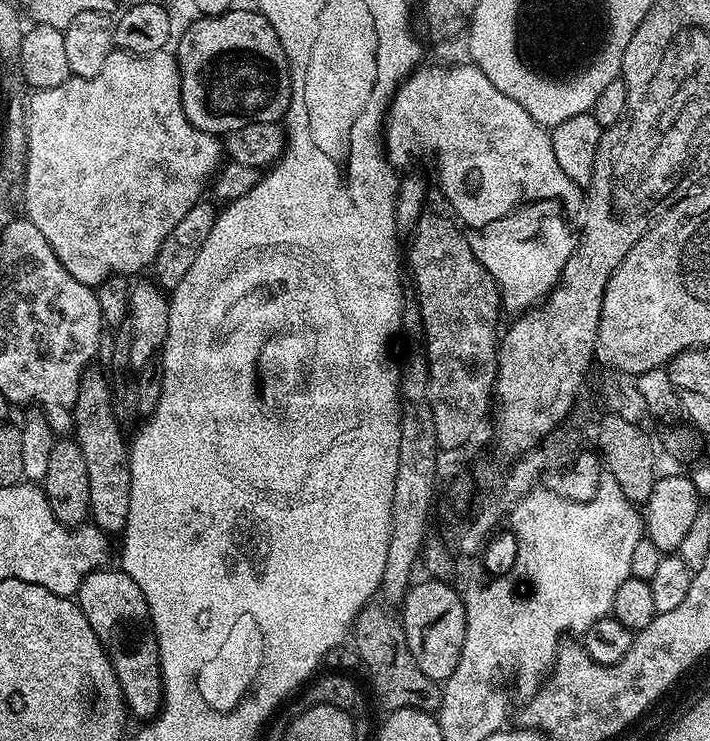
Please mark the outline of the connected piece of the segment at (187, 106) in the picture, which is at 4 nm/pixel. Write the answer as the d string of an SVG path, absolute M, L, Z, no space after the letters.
M233 7L220 16L200 16L179 36L174 44L176 64L180 68L180 97L186 118L198 130L213 134L227 134L250 122L270 122L285 119L292 97L292 71L274 34L274 26L263 14L251 7Z

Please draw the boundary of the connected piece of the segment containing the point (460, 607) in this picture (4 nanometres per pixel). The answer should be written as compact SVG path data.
M428 579L432 580L424 580L421 584L416 582L409 587L402 605L402 623L408 649L410 654L414 654L414 662L418 662L418 670L422 670L422 674L426 674L426 678L443 682L450 678L450 674L454 674L454 666L458 666L458 658L462 654L462 642L466 638L466 626L468 623L466 622L463 595L457 589L455 592L450 585L444 584L448 582L443 579Z

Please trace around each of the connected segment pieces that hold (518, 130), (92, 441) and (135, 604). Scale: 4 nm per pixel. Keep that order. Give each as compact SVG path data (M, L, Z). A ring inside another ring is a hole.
M471 62L452 64L449 68L424 67L417 67L411 76L406 77L400 83L399 88L392 95L388 111L384 117L382 151L388 157L389 164L397 170L410 167L419 158L420 148L426 155L433 156L436 159L436 180L440 183L440 192L448 199L449 206L456 211L454 213L455 219L461 225L467 226L469 229L472 227L484 230L487 229L489 224L494 223L498 218L502 218L505 212L511 212L521 207L525 202L535 202L537 200L565 202L564 200L572 200L578 195L576 184L570 182L570 178L566 178L566 174L562 174L562 166L558 166L558 158L554 158L554 146L549 129L538 122L534 122L534 118L530 118L530 114L526 114L526 110L522 110L522 106L518 106L518 102L514 102L514 98L506 98L506 94L502 94L502 90L498 90L498 86L494 86L494 82L490 82L490 78L486 78L486 74L482 74L480 68L477 68Z
M94 370L86 371L78 390L74 439L82 450L82 458L86 458L86 475L90 477L90 520L105 534L123 533L130 514L130 444L126 436L124 440L123 431L109 377Z
M105 566L89 574L74 599L112 659L129 713L144 722L155 717L164 703L160 651L156 637L150 631L146 598L142 590L138 590L138 582L134 582L134 578L130 578L123 570L111 572L110 568Z

